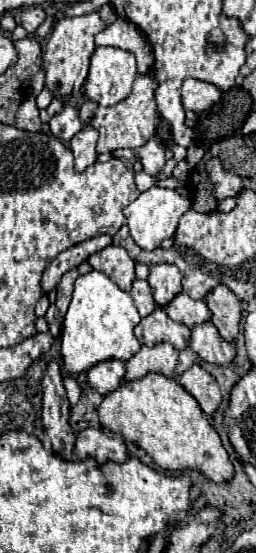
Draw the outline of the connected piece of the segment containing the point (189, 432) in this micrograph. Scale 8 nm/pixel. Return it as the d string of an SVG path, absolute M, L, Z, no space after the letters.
M150 372L140 380L122 380L98 406L102 428L136 442L164 470L200 470L214 482L232 478L234 468L220 442L220 436L204 418L198 402L174 380Z

